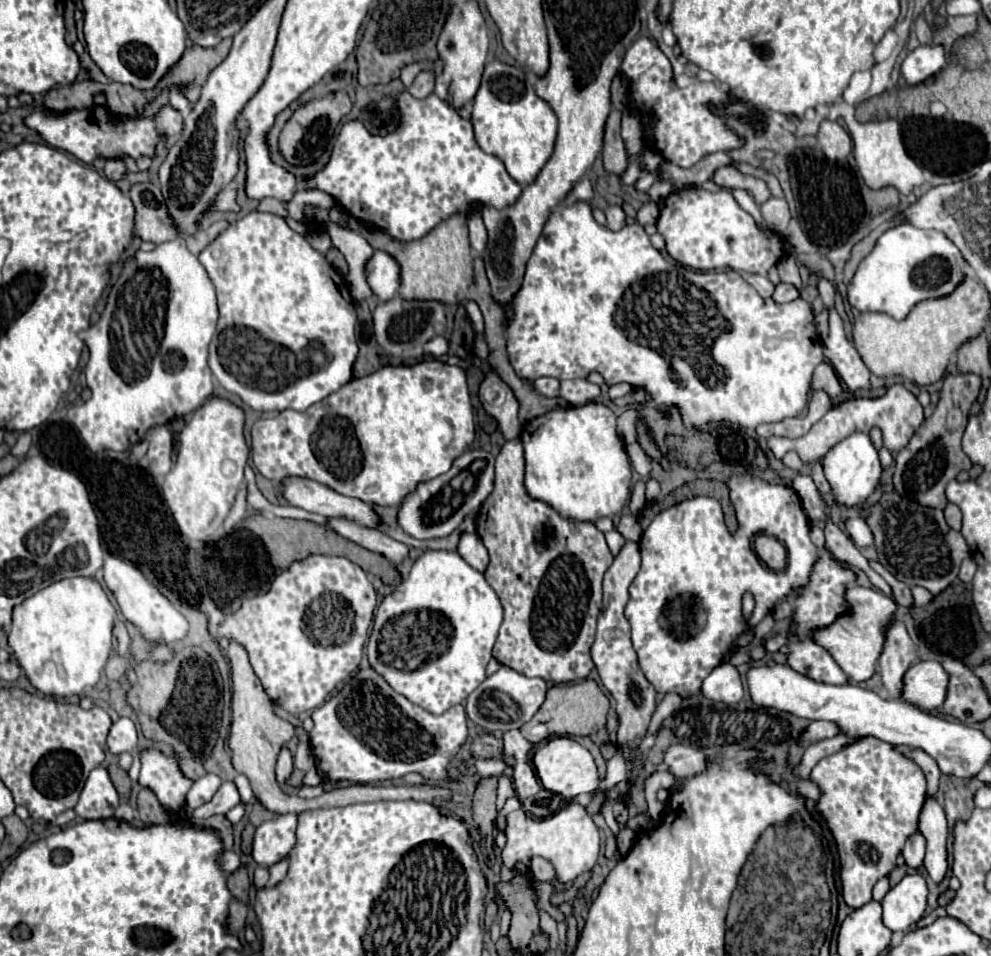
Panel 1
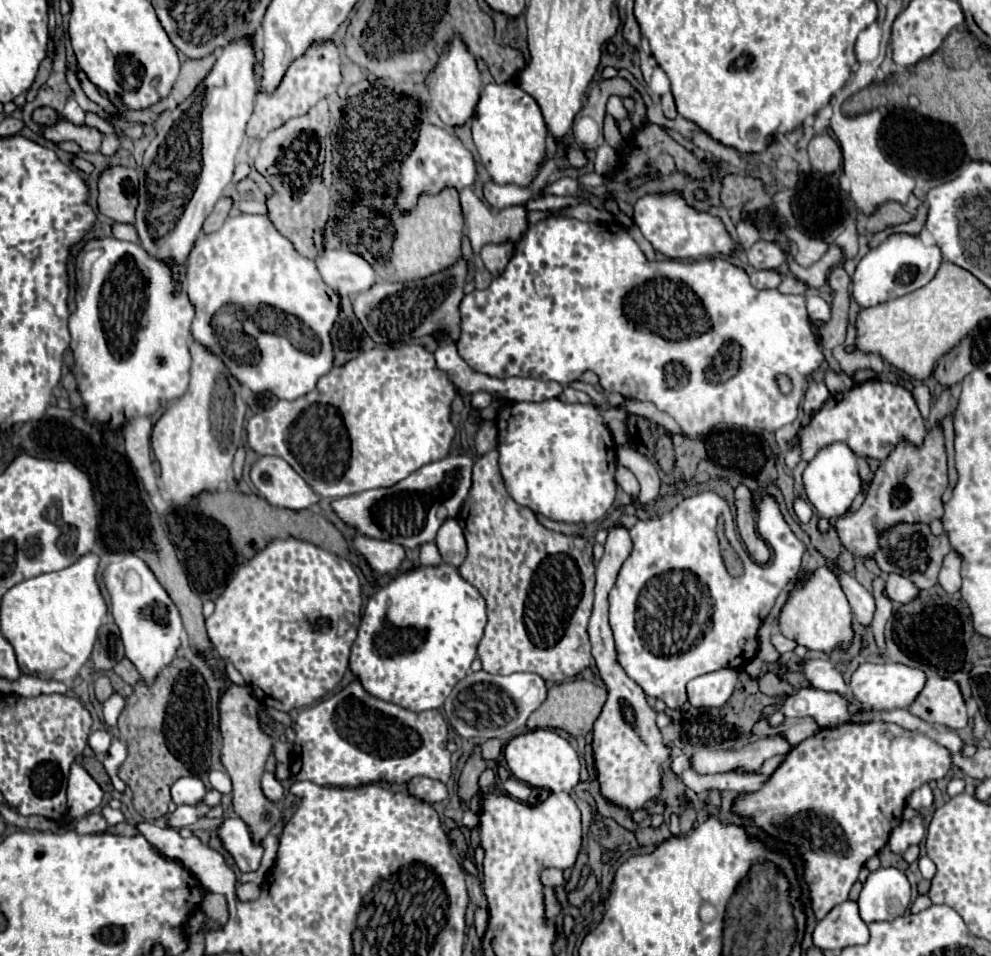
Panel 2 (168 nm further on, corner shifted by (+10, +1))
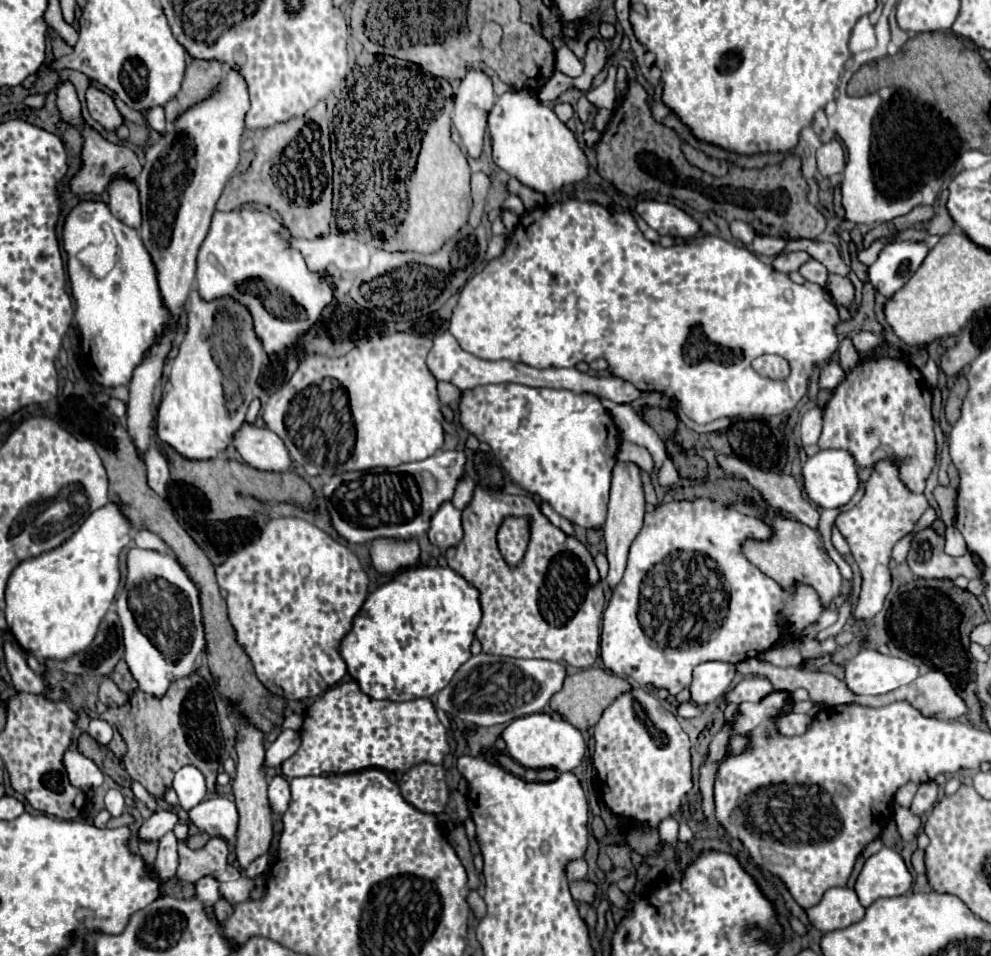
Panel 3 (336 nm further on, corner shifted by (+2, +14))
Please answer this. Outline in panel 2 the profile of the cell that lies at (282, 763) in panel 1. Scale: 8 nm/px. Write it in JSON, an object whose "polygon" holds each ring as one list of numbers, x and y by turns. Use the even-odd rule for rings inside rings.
{"polygon":[[266,772,262,776,262,792,274,804,284,798,284,788,282,788,282,784,276,780,276,776,272,772]]}

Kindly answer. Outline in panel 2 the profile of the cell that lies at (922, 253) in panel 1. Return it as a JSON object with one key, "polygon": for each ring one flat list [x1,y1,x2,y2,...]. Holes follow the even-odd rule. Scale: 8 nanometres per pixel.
{"polygon":[[892,234,880,246,872,248,856,266,852,278,852,296,862,308,888,302,890,298,904,296,928,284,934,278,934,272,938,270,940,264,942,264,942,254,938,246,924,244,918,236]]}

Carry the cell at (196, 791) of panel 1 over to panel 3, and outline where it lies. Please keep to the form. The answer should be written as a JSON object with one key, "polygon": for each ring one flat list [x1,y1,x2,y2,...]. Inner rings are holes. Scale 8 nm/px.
{"polygon":[[186,765,182,767,176,775,174,775,174,791,178,793,178,799,180,799,180,807,184,811,192,809,192,805,198,805,204,795,206,795,206,781,204,781,204,775,192,767,192,765]]}

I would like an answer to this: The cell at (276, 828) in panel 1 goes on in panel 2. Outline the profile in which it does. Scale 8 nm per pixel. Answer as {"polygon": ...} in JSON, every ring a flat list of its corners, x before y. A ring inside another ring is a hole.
{"polygon":[[226,818,218,828,216,836,222,846,230,852,240,872,254,872,260,866,264,848,252,842,252,834,248,834,248,826,240,818]]}

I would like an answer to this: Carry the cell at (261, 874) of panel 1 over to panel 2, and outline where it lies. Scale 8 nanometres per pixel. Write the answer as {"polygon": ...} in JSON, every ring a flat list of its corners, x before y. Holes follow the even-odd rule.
{"polygon":[[246,882,246,884,240,884,236,888,236,896,242,900,242,902,252,902,260,896,260,886,254,884,254,882]]}

